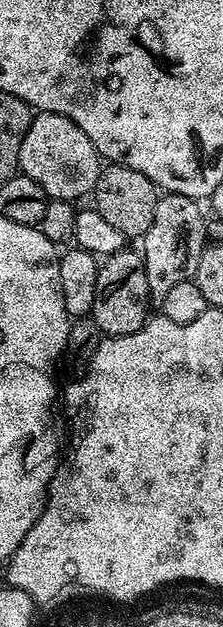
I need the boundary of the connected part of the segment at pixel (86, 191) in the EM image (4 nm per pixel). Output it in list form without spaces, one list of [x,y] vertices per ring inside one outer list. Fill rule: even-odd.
[[[40,111],[32,118],[29,129],[21,141],[19,171],[28,175],[41,189],[45,189],[48,200],[66,199],[78,201],[82,195],[90,196],[97,185],[101,170],[99,150],[85,137],[82,129],[77,129],[69,117],[57,113]]]

